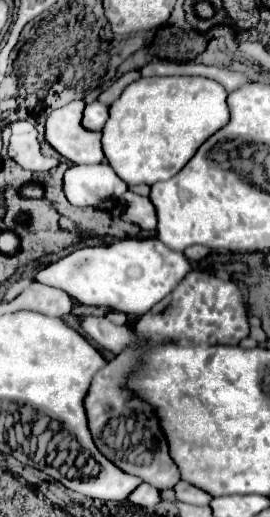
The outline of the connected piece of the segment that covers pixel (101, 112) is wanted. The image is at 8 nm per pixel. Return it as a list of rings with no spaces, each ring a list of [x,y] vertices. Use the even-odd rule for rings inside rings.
[[[95,100],[95,102],[87,104],[87,108],[85,108],[83,126],[89,128],[89,130],[101,130],[103,124],[107,122],[107,118],[109,118],[109,106]]]

